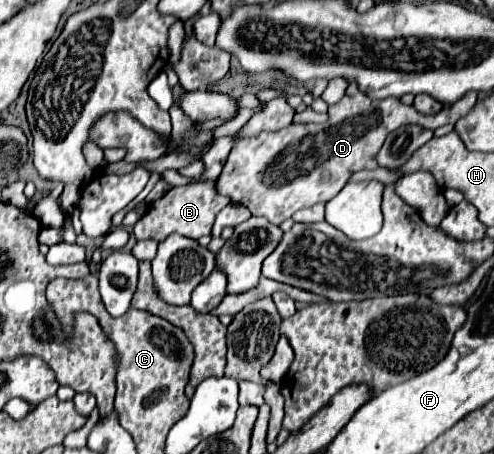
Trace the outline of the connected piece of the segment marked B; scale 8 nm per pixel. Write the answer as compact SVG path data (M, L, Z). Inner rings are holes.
M215 182L177 186L149 206L147 214L135 224L133 234L137 240L155 240L155 242L163 242L171 234L179 234L179 236L187 236L187 238L197 240L199 236L211 234L211 226L215 222L215 216L227 204L229 204L229 200L215 192Z

